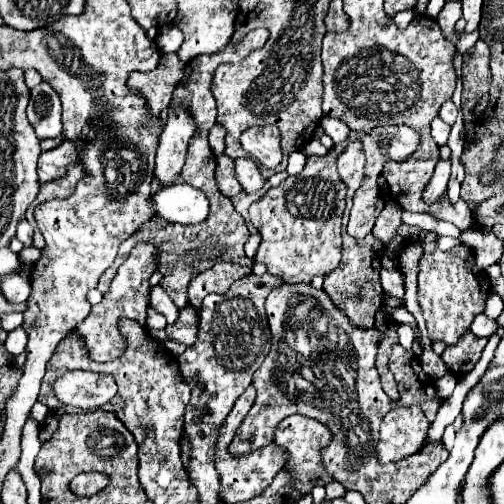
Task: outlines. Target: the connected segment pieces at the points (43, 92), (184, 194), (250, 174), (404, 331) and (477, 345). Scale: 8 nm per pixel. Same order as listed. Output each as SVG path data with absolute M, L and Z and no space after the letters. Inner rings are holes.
M46 82L30 90L28 120L34 126L38 138L58 138L62 134L60 98Z
M168 184L148 200L154 216L170 224L198 224L208 216L208 198L188 184Z
M236 158L236 178L244 192L256 192L264 186L264 178L258 172L258 166L250 158Z
M398 323L395 327L398 338L399 344L403 346L408 352L413 354L413 341L414 341L414 334L411 327L408 324Z
M468 330L468 334L464 334L464 338L460 338L460 342L456 346L446 346L442 360L446 362L448 370L452 370L458 376L464 376L478 362L486 342L488 342L488 338L478 338Z

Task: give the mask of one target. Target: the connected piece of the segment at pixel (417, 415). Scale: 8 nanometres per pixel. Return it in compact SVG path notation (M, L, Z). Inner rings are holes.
M418 406L390 410L380 424L380 440L376 446L378 460L398 462L416 454L426 440L428 428L430 422Z

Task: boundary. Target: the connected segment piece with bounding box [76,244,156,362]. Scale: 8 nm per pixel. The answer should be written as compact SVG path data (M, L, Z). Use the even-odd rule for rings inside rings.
M138 244L128 260L118 268L118 274L114 276L110 290L104 294L102 302L92 306L92 312L88 314L88 318L76 326L76 332L80 336L84 336L88 348L90 348L90 358L96 362L110 362L116 360L118 356L122 356L124 352L124 338L120 336L116 322L118 318L132 318L136 320L140 326L144 326L146 320L146 308L148 308L148 294L150 294L150 286L148 286L148 278L152 276L154 268L156 268L156 250L152 244Z

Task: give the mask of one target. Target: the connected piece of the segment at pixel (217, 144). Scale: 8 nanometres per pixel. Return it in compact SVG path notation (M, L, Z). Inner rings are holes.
M214 124L208 134L208 140L210 140L210 148L216 156L224 154L224 136L226 136L226 130L220 124Z

